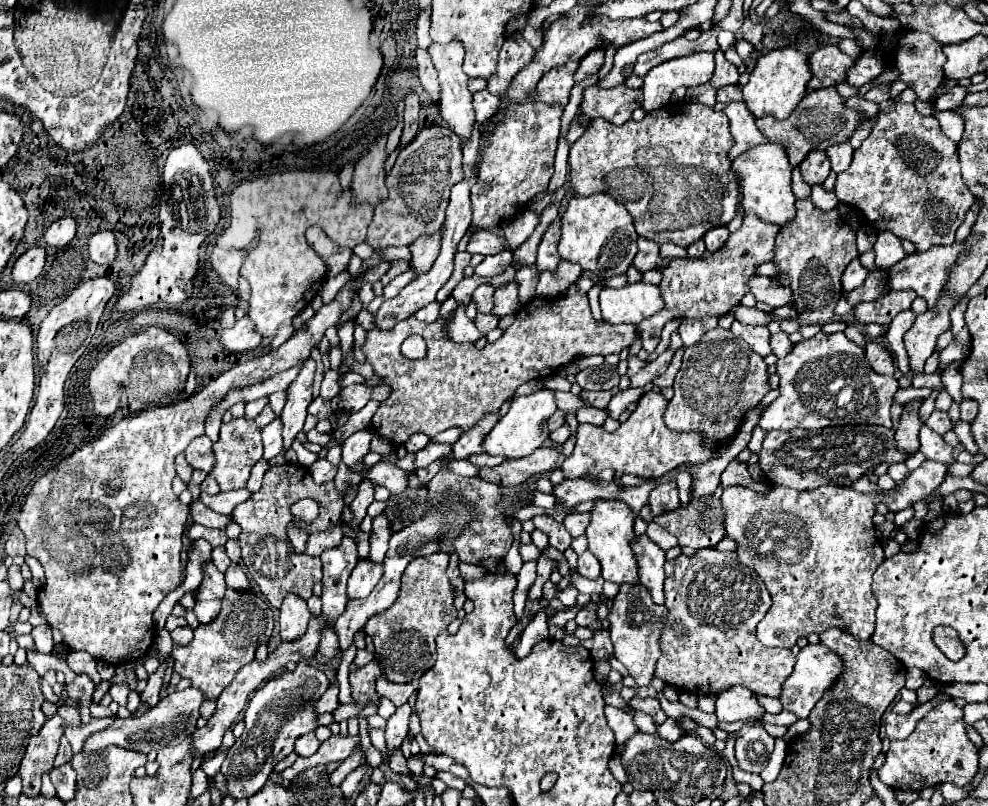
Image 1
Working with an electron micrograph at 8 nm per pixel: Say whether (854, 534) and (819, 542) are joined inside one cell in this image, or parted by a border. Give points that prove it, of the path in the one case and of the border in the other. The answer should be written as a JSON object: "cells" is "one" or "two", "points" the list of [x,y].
{"cells":"one","points":[[835,541]]}

